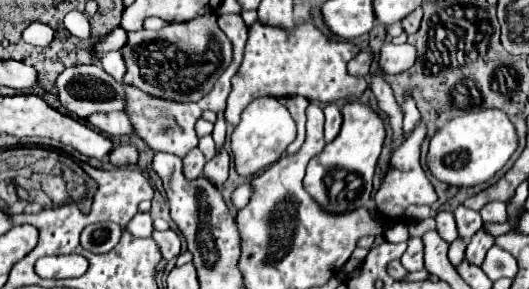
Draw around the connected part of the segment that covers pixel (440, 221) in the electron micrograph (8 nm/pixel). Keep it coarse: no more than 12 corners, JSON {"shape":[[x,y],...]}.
{"shape":[[452,212],[436,214],[436,230],[446,242],[458,236]]}

